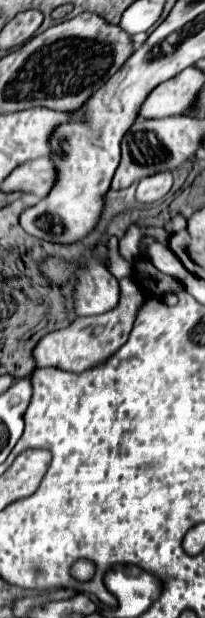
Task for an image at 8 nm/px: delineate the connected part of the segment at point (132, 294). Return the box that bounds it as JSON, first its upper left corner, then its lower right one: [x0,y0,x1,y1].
[32,278,142,372]

